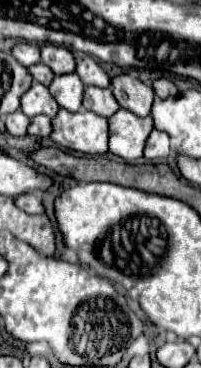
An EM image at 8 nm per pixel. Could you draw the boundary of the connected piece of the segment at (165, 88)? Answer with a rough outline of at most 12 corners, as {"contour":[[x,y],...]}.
{"contour":[[168,79],[154,81],[154,91],[160,99],[180,93]]}

